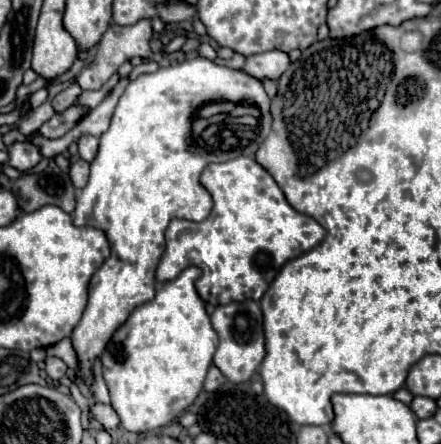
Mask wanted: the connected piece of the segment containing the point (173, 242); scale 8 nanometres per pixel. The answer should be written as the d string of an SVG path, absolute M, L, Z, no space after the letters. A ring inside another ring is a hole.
M241 155L225 163L207 165L207 169L201 175L201 185L213 197L211 215L199 223L181 219L173 219L169 223L165 231L165 253L159 261L155 279L159 283L165 283L169 279L175 279L185 267L195 265L202 271L196 289L205 303L225 305L231 301L247 301L247 299L259 301L265 295L269 283L283 267L283 263L297 257L299 253L303 255L311 251L325 237L325 229L313 217L295 211L287 203L283 191L273 181L273 177L251 157Z

